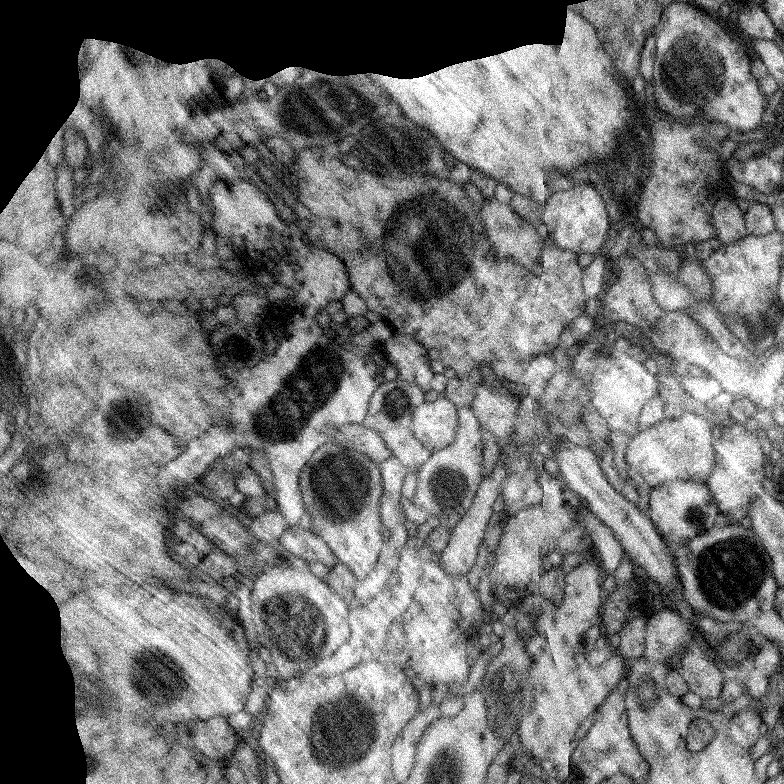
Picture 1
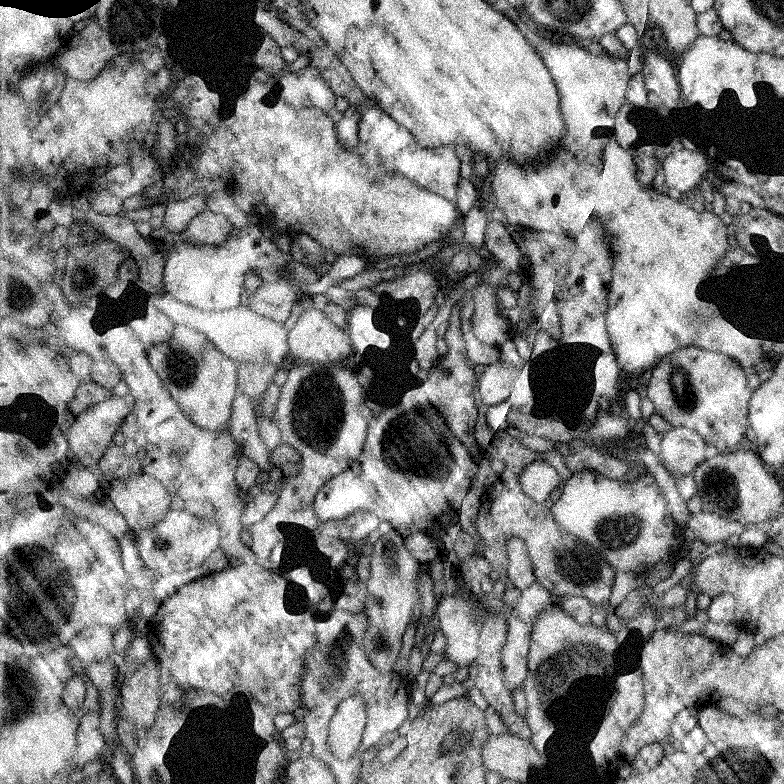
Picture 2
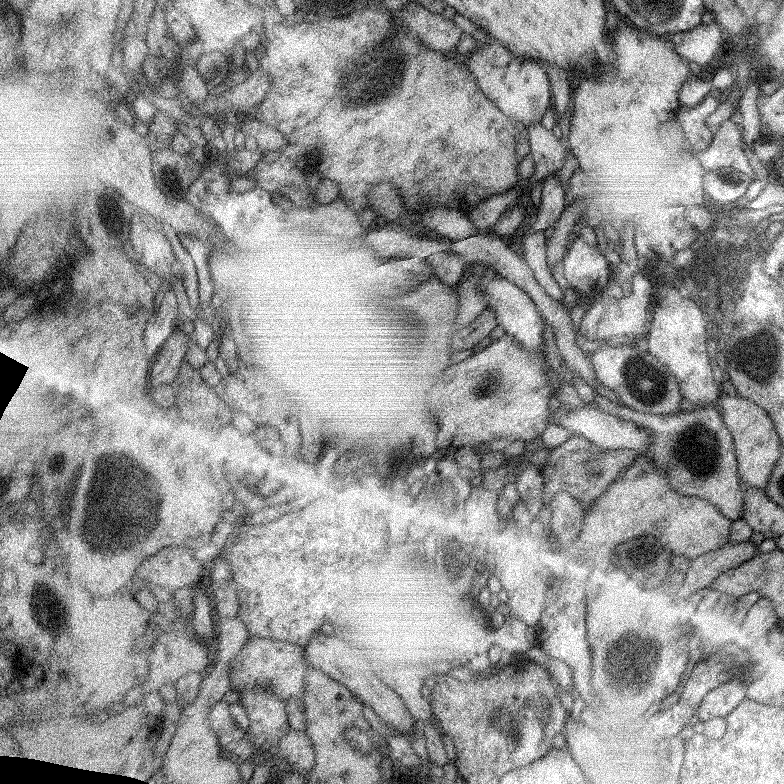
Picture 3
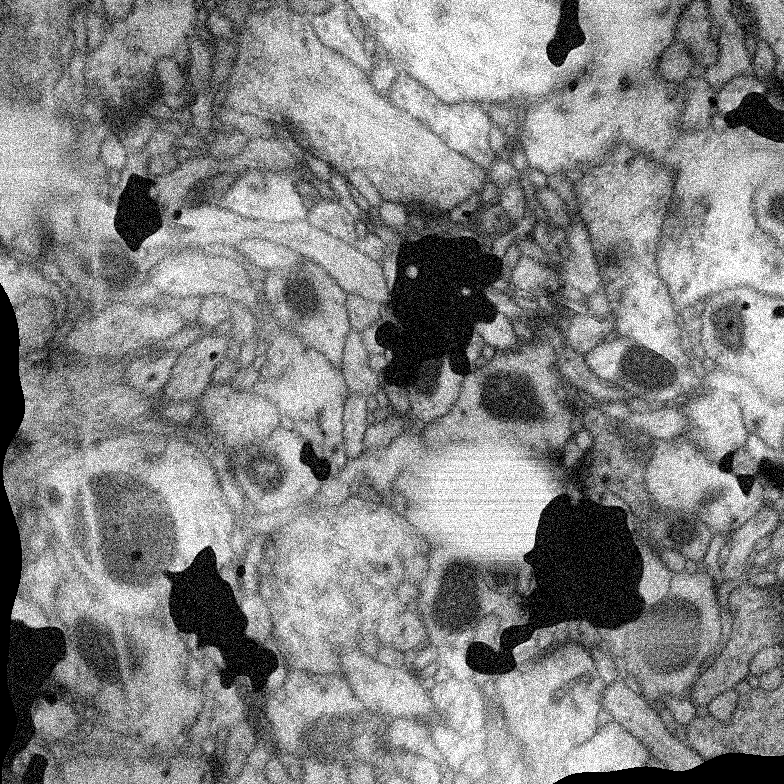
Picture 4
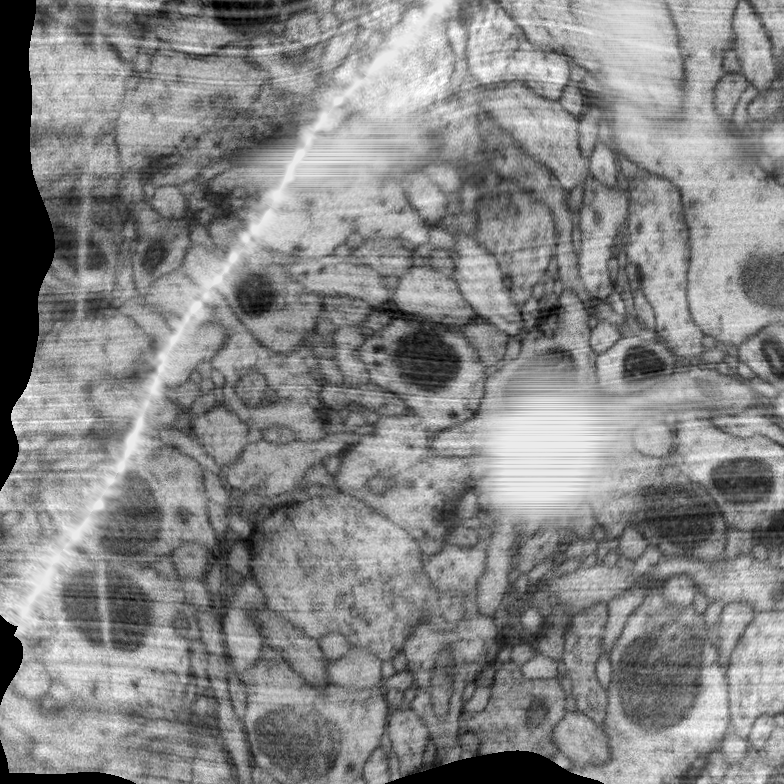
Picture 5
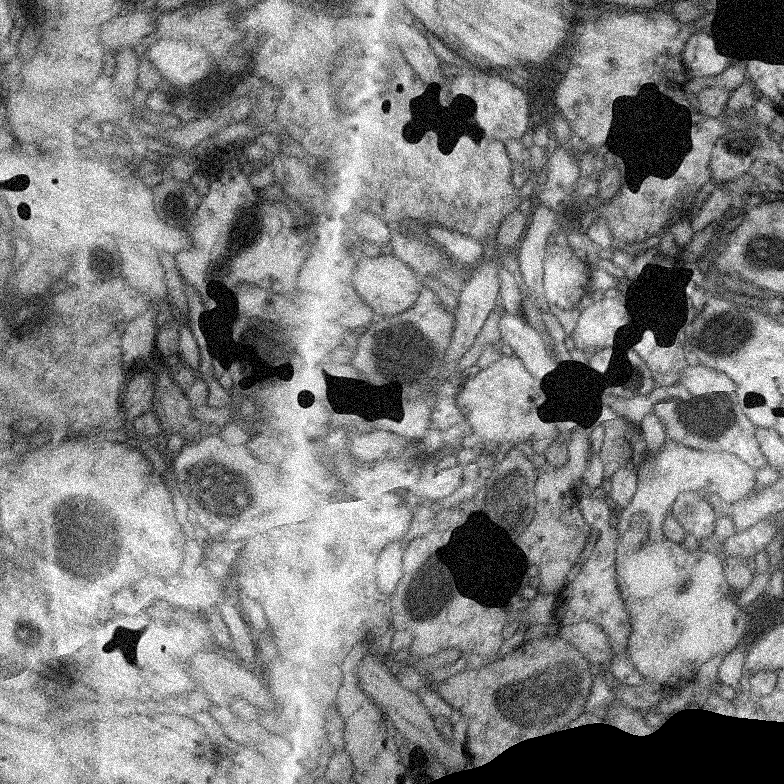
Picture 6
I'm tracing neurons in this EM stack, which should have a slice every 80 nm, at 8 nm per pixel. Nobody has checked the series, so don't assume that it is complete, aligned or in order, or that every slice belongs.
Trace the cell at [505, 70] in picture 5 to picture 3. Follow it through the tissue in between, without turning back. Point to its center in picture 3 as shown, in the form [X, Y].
[522, 89]

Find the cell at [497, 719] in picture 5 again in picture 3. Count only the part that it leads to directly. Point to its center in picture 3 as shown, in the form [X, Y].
[514, 718]

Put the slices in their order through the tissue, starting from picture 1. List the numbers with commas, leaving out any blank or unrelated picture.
1, 6, 3, 4, 2, 5

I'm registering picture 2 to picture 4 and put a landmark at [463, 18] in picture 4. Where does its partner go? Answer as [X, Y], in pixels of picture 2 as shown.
[450, 49]

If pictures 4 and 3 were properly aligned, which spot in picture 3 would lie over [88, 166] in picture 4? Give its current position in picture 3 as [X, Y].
[115, 113]

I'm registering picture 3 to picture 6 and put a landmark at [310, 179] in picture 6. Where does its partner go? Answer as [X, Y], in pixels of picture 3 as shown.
[291, 169]

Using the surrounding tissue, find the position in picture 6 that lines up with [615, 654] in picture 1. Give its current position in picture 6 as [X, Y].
[611, 496]

